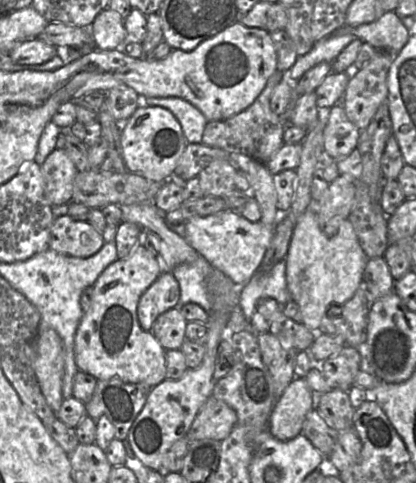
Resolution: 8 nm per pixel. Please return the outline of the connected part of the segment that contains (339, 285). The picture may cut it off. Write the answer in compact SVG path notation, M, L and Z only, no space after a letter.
M310 207L295 224L285 260L291 301L299 306L302 323L317 334L326 312L333 306L342 306L362 287L369 259L348 218L342 221L335 236L328 237L319 226L315 211Z

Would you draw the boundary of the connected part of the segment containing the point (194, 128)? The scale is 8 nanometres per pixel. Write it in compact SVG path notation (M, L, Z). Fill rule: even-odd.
M147 97L145 105L168 109L179 122L187 143L201 143L204 128L208 122L202 112L190 102L178 97Z

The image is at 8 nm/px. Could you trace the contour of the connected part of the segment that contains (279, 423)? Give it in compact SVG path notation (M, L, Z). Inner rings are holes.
M294 378L271 412L270 433L281 441L294 439L302 433L307 413L318 404L319 396L314 395L305 378Z

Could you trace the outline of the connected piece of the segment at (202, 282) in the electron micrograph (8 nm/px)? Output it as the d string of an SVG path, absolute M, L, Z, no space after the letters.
M199 256L191 263L182 263L170 271L180 288L180 299L177 307L187 303L195 303L209 314L212 312L212 300L206 286L206 277L212 271L212 265Z

